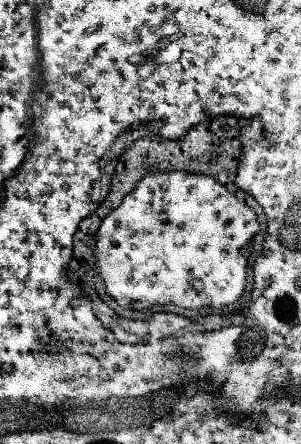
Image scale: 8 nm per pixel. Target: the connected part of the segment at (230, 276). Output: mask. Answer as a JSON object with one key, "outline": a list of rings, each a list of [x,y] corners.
{"outline":[[[151,168],[133,188],[133,192],[129,192],[123,202],[111,210],[97,234],[95,234],[95,262],[97,262],[97,274],[101,276],[107,294],[123,308],[133,308],[133,310],[149,310],[153,304],[173,304],[179,308],[189,308],[189,310],[201,310],[201,308],[223,308],[223,306],[233,306],[239,302],[243,290],[245,290],[245,282],[247,282],[247,262],[249,262],[249,255],[253,251],[252,240],[261,230],[261,224],[257,220],[257,214],[243,204],[241,200],[237,200],[225,186],[221,186],[213,176],[207,174],[191,174],[185,170],[159,170],[159,168]]]}

